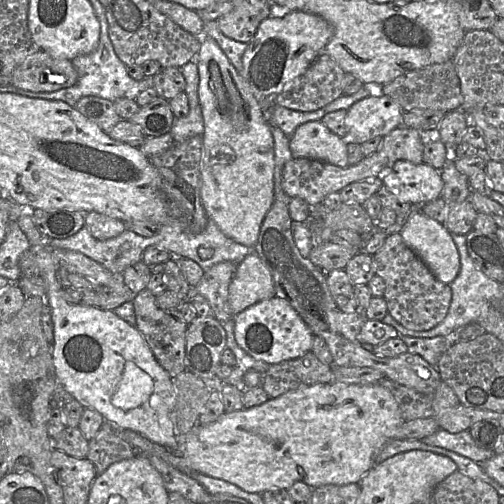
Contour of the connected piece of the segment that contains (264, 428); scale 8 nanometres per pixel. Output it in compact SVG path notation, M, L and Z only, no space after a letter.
M320 383L288 391L259 406L224 413L211 424L197 424L185 436L180 436L177 450L171 451L178 451L190 470L225 480L249 493L287 490L295 482L303 482L312 489L326 485L359 484L375 465L376 453L394 439L403 422L395 398L378 383Z

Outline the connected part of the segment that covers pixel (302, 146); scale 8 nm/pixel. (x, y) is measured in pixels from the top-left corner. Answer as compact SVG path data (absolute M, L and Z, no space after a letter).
M308 121L298 126L289 145L293 157L316 159L338 167L349 166L347 144L321 121Z

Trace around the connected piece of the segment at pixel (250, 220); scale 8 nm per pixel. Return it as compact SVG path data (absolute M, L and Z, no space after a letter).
M202 34L196 58L199 72L198 97L204 121L200 162L200 197L208 218L229 238L255 247L262 222L274 202L274 140L268 117L251 87L232 65L218 43Z

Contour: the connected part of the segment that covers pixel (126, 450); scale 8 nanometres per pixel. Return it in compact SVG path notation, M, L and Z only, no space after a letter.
M106 421L97 434L88 441L87 458L95 466L97 475L103 473L111 464L138 454L128 442L115 434L111 424L105 423Z

